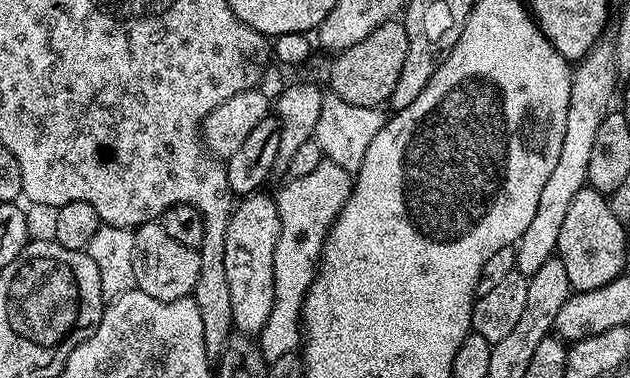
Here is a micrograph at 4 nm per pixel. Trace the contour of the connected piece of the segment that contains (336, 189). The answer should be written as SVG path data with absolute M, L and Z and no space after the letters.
M324 158L309 174L290 177L286 183L279 196L274 197L281 218L281 234L277 238L277 250L273 250L273 310L269 310L269 322L265 322L257 337L259 348L268 362L300 347L307 287L315 281L327 231L351 197L353 176L337 166L337 162Z

